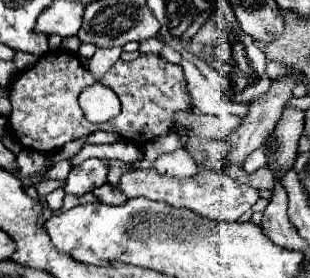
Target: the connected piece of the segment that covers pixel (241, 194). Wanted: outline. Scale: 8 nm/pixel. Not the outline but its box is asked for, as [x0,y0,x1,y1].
[119,146,259,222]

